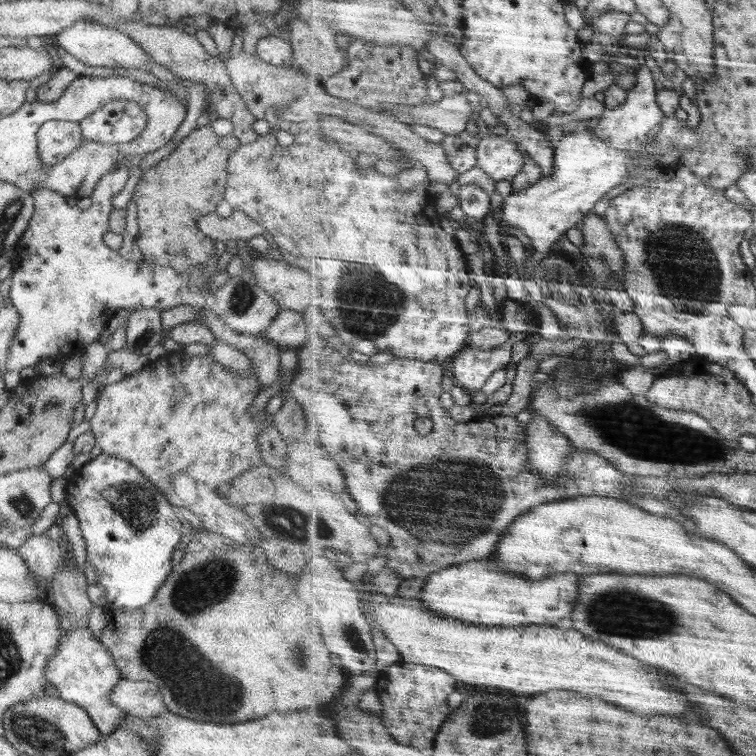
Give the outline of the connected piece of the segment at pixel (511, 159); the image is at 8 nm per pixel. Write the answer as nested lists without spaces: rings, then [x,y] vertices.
[[[504,131],[484,136],[478,147],[479,166],[496,182],[516,178],[527,161],[518,145]]]

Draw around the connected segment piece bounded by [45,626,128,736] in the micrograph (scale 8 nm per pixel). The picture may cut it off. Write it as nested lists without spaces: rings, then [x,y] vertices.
[[[73,626],[73,629],[62,635],[58,642],[57,651],[48,659],[45,668],[47,681],[57,688],[58,696],[62,700],[81,706],[89,714],[102,736],[110,735],[116,730],[123,716],[128,715],[109,699],[113,686],[122,679],[121,672],[114,664],[113,656],[99,639],[94,638],[88,628]]]

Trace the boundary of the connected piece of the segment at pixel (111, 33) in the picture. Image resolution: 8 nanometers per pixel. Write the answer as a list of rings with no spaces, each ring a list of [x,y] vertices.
[[[90,19],[77,20],[70,28],[66,28],[65,31],[58,33],[53,38],[56,44],[60,45],[70,56],[80,60],[86,66],[94,66],[94,68],[137,68],[148,71],[148,67],[154,65],[149,54],[127,34]]]

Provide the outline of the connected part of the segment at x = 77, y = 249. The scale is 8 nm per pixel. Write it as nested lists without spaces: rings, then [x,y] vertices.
[[[119,166],[102,176],[94,186],[92,204],[87,210],[79,209],[72,200],[53,190],[44,187],[31,190],[34,212],[28,221],[27,229],[16,244],[18,259],[14,261],[12,286],[10,286],[10,303],[17,308],[19,317],[18,329],[10,343],[4,375],[7,389],[22,384],[21,370],[28,366],[35,367],[45,358],[62,363],[66,359],[80,357],[86,346],[99,341],[106,323],[116,316],[121,308],[126,310],[155,308],[163,311],[182,304],[199,309],[206,307],[209,292],[204,289],[206,284],[204,278],[207,276],[200,269],[190,269],[182,275],[168,266],[157,266],[144,260],[128,261],[122,258],[118,251],[110,249],[102,240],[104,233],[109,230],[108,216],[113,209],[112,196],[124,188],[127,180],[126,166]]]

